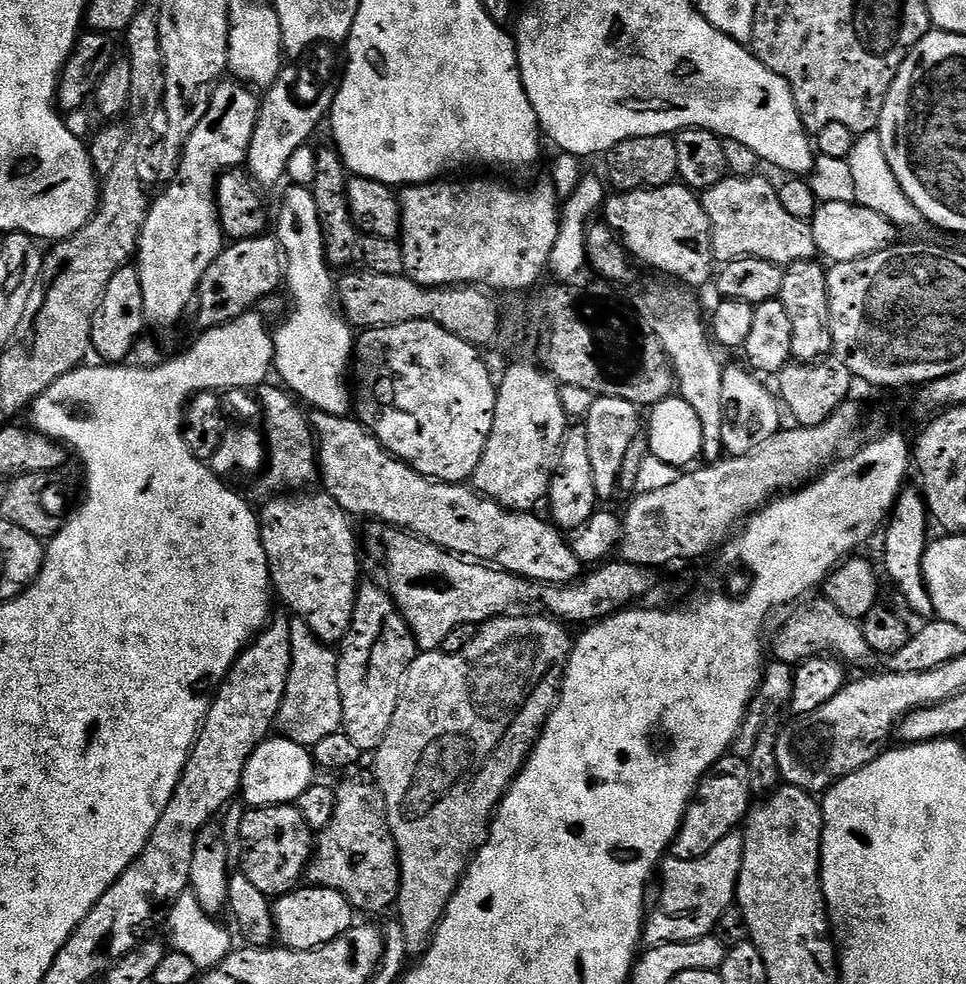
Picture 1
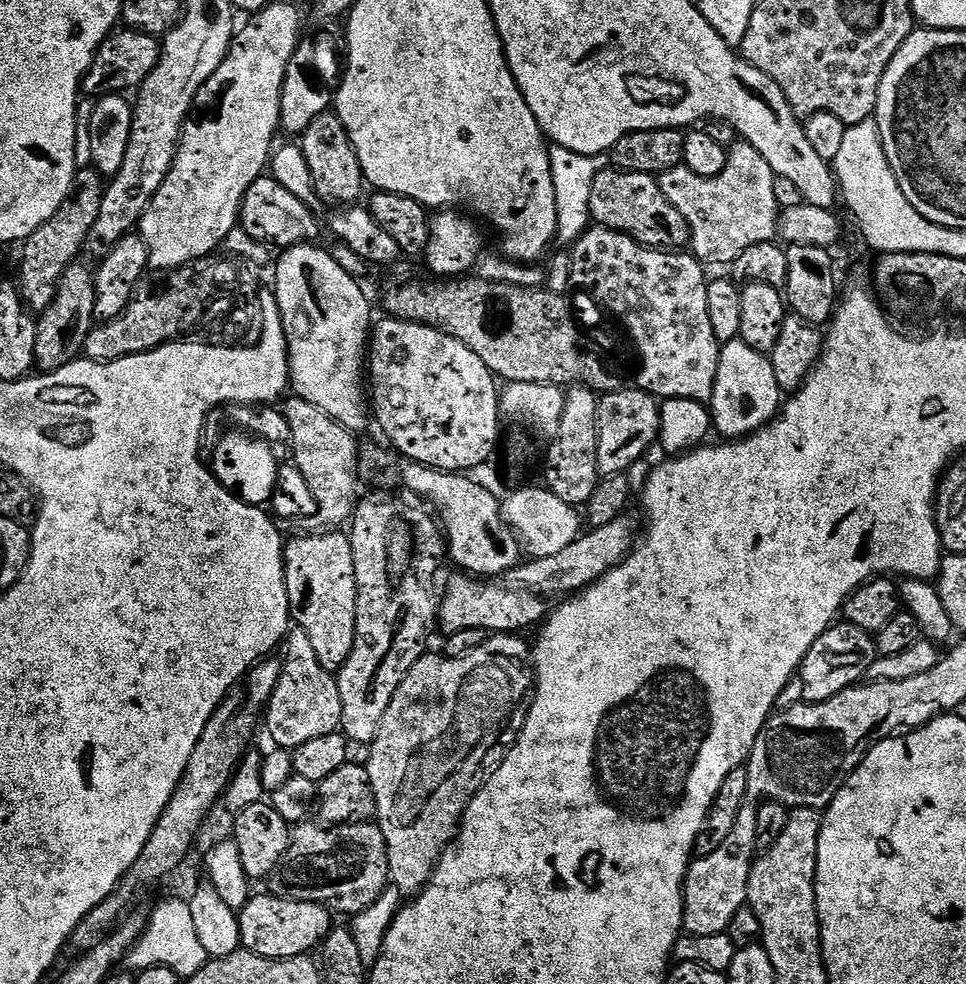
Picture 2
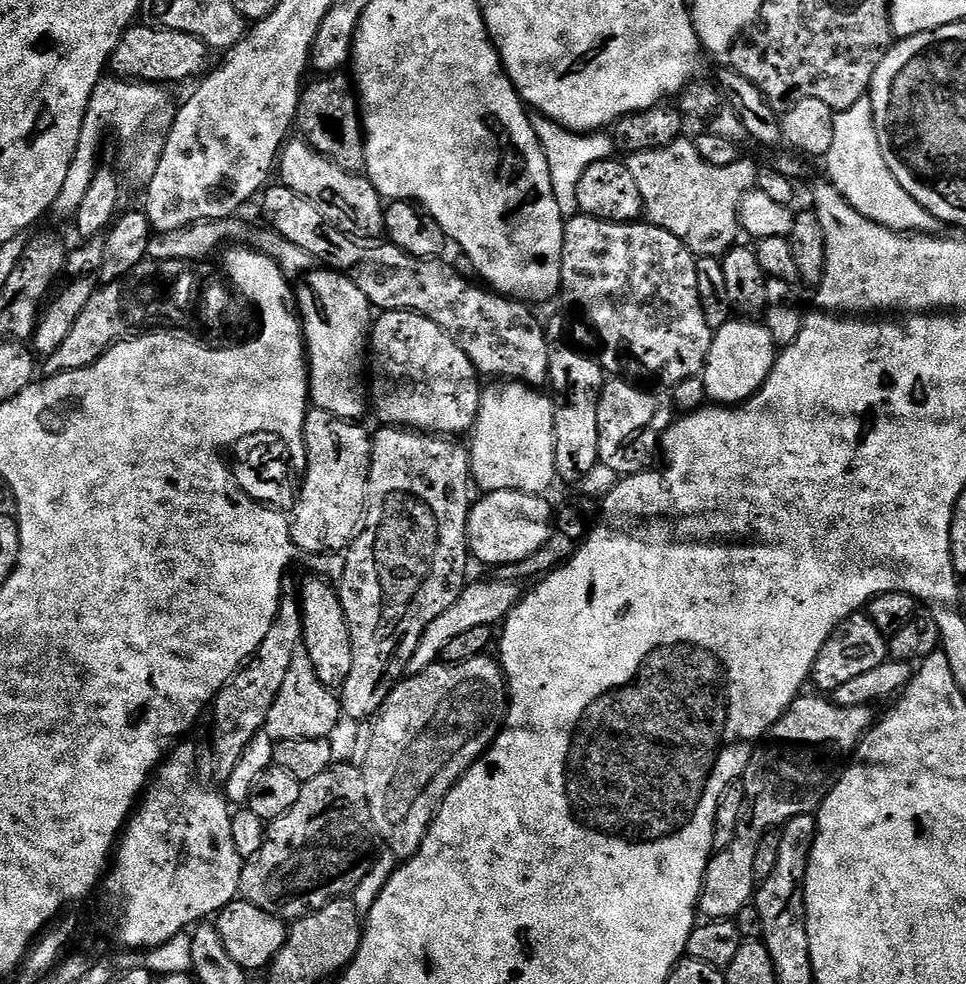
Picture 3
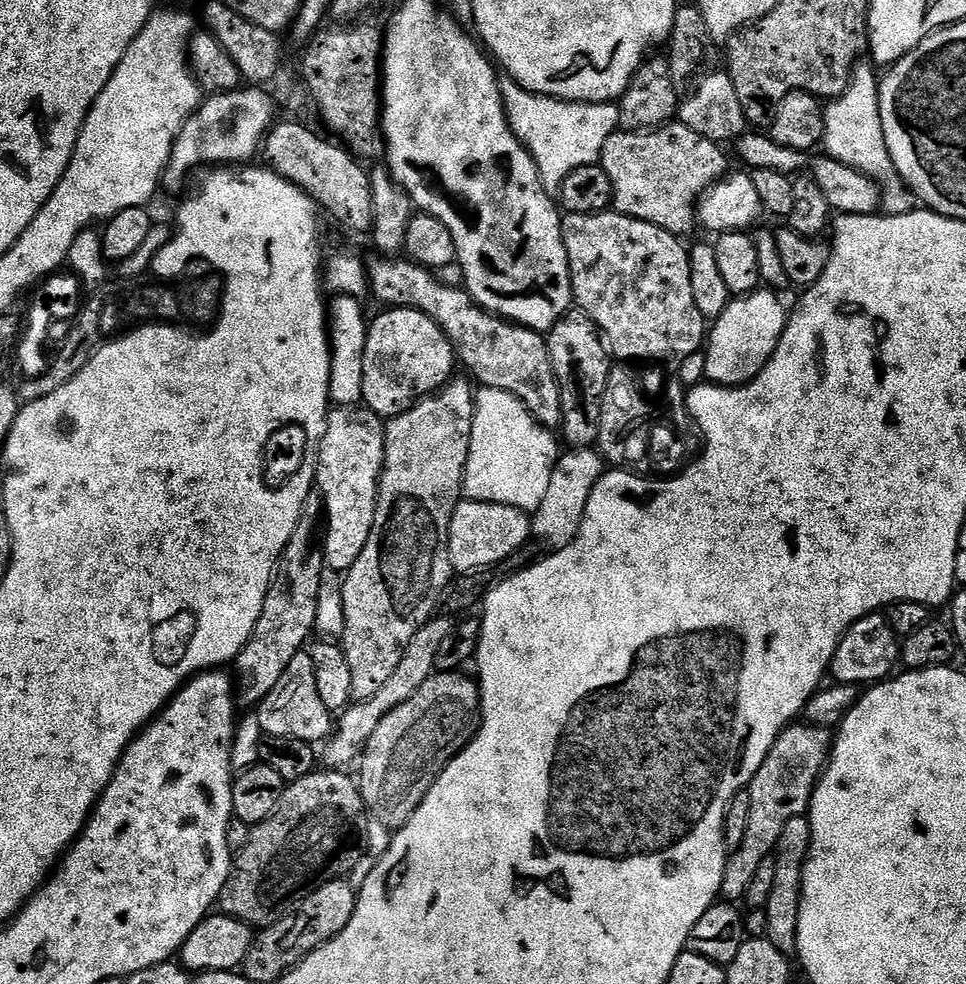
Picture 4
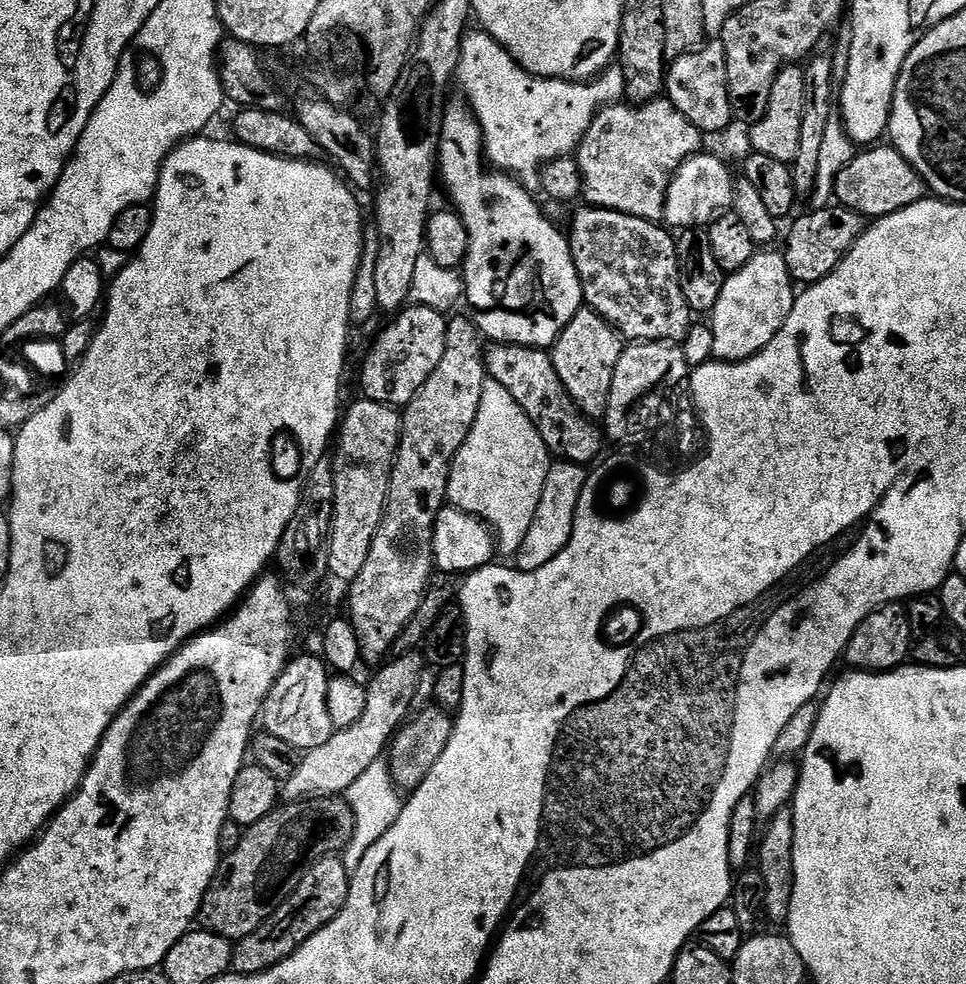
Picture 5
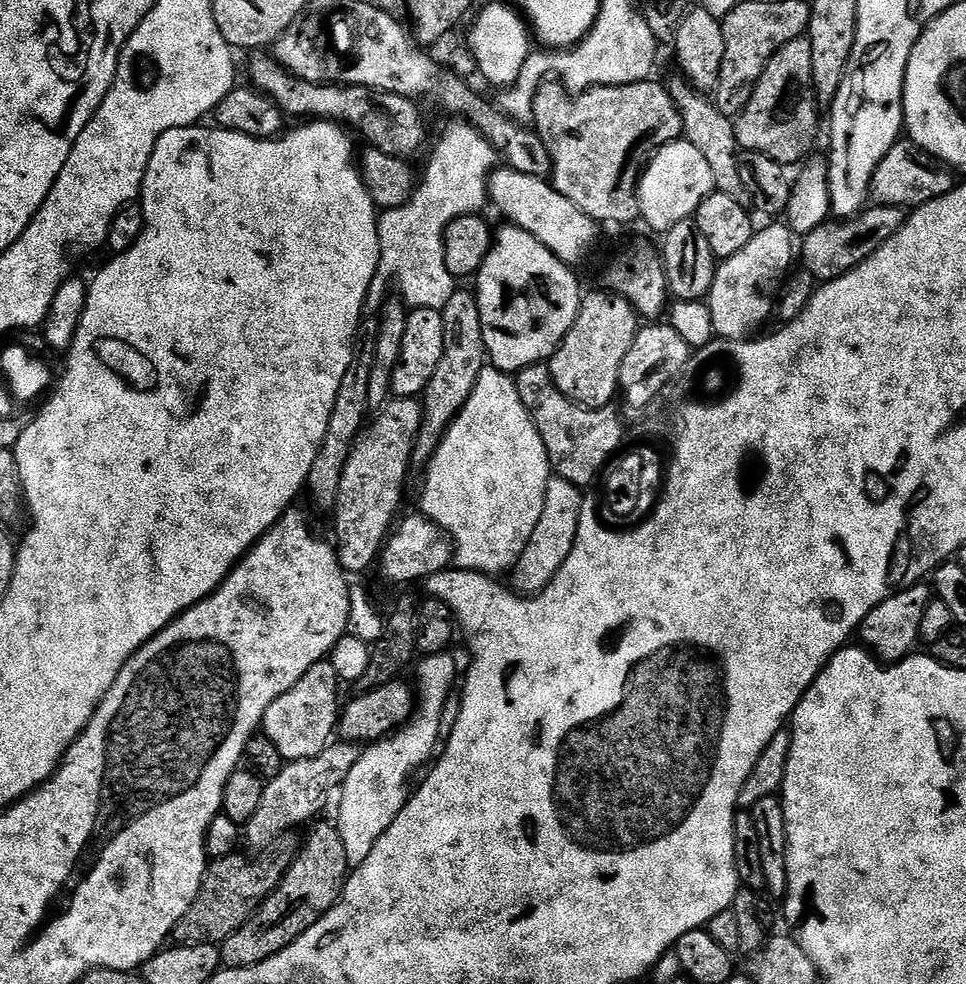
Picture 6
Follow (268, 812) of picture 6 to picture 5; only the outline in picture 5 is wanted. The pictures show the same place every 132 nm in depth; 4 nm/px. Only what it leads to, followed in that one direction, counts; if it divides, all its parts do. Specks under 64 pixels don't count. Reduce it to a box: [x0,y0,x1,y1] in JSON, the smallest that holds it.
[283,651,426,802]

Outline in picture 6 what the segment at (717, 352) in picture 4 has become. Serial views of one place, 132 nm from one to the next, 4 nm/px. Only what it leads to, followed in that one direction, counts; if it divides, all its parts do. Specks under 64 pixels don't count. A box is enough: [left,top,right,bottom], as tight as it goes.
[706,222,794,340]

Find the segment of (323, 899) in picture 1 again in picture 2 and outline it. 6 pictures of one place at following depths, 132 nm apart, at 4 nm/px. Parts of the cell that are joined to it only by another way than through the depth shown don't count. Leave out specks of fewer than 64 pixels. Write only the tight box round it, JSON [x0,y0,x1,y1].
[238,894,334,960]

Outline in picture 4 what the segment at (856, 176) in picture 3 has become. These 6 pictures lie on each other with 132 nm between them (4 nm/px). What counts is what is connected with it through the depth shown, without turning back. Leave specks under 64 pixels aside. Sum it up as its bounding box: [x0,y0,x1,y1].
[822,63,918,216]

